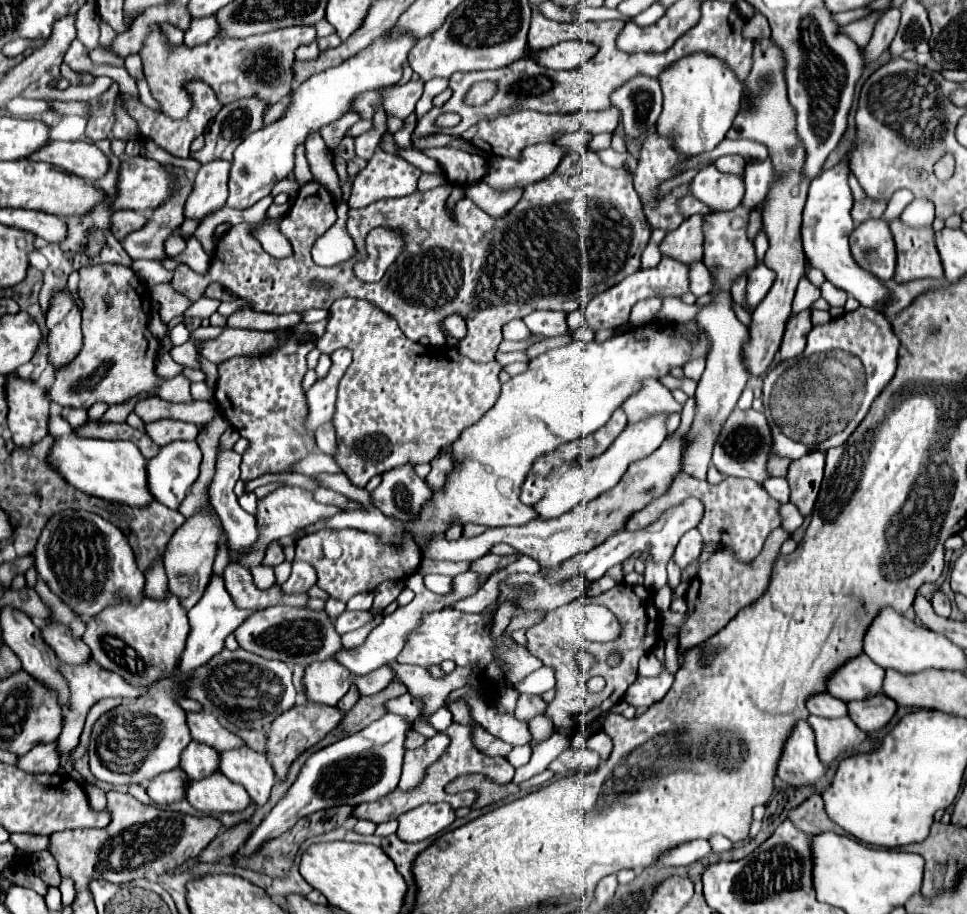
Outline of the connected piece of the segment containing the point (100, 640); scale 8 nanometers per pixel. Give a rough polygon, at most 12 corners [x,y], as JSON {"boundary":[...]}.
{"boundary":[[174,594],[122,598],[86,622],[102,668],[134,686],[178,666],[186,610]]}

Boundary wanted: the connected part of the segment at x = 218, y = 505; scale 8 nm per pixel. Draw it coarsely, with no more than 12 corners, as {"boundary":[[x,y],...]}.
{"boundary":[[218,448],[210,484],[228,546],[246,556],[258,540],[256,518],[240,508],[232,488],[240,454]]}

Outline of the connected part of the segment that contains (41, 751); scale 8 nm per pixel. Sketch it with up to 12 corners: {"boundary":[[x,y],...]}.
{"boundary":[[58,742],[38,744],[18,758],[24,772],[56,772]]}

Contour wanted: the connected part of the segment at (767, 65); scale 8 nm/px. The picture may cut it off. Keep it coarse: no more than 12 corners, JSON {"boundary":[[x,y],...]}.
{"boundary":[[754,40],[726,138],[764,144],[776,178],[762,210],[776,282],[742,348],[762,376],[806,272],[800,226],[810,180],[782,52]]}

